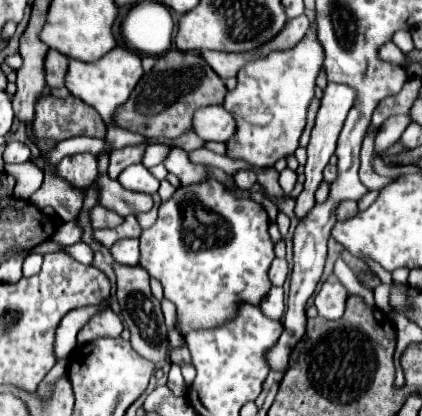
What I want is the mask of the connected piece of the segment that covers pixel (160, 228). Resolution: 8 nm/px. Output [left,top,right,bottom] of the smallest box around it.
[140,180,274,336]

